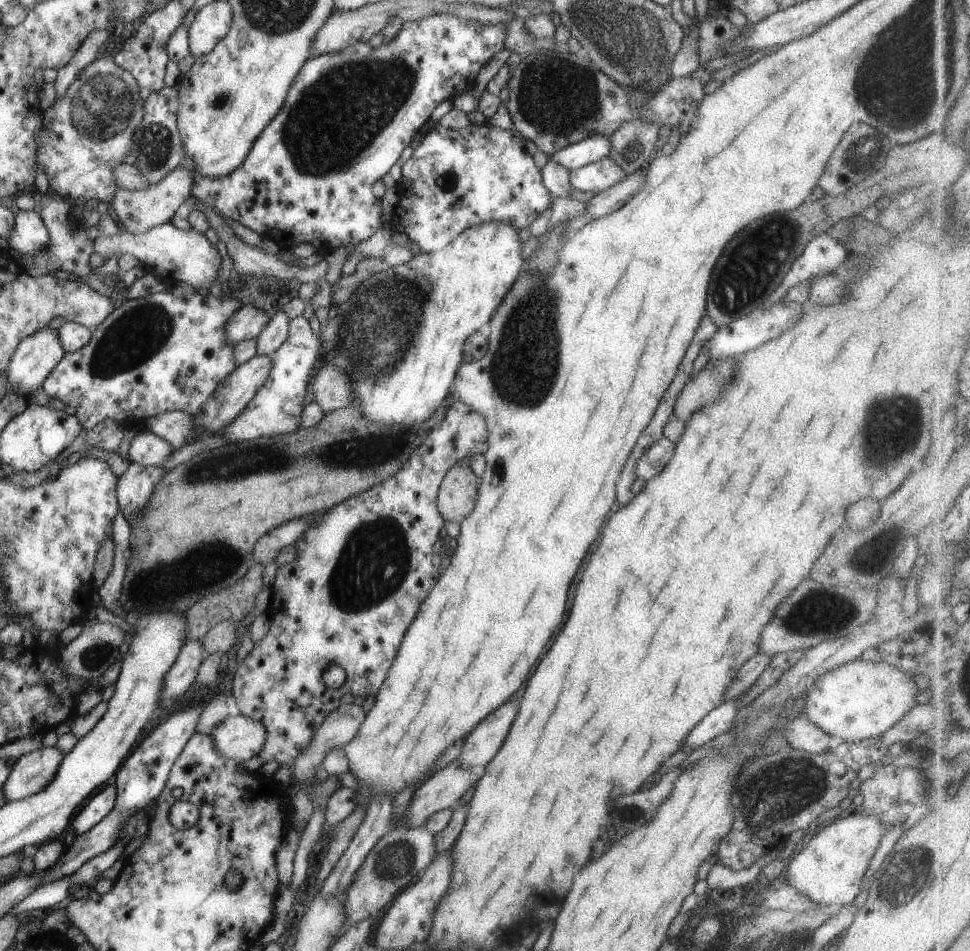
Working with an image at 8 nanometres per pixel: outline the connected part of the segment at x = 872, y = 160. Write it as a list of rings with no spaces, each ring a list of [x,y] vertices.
[[[861,121],[852,122],[851,126],[843,132],[843,136],[839,138],[837,146],[831,151],[816,185],[823,190],[825,195],[834,197],[843,194],[853,185],[873,176],[881,169],[887,158],[887,152],[894,145],[896,145],[895,141],[890,141],[870,124]]]

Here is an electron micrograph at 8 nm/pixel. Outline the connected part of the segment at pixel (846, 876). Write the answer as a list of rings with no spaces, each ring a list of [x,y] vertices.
[[[854,809],[840,815],[829,826],[816,830],[815,835],[788,862],[787,884],[821,906],[840,908],[852,904],[859,892],[861,877],[885,831],[886,826],[875,815],[860,816]]]

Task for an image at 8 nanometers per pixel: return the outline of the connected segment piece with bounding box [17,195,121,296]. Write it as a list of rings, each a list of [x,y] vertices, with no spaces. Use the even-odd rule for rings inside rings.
[[[45,196],[43,197],[42,208],[40,212],[41,220],[48,230],[50,244],[45,250],[38,250],[31,255],[20,254],[17,264],[32,277],[39,275],[47,275],[48,272],[54,272],[61,268],[62,270],[72,271],[79,277],[79,280],[91,287],[91,290],[110,296],[113,290],[113,284],[119,280],[121,274],[116,272],[112,277],[101,278],[95,275],[94,269],[89,266],[89,256],[92,253],[92,236],[91,231],[83,230],[83,213],[85,201],[78,201],[61,196]]]

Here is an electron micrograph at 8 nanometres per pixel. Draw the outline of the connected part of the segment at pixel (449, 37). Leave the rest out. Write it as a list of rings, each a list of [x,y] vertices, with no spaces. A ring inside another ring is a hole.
[[[439,13],[429,15],[427,18],[418,21],[403,21],[397,34],[388,41],[381,43],[377,48],[371,48],[365,42],[356,42],[345,45],[345,48],[337,49],[330,53],[321,53],[316,57],[307,59],[303,66],[297,71],[288,88],[285,104],[281,105],[279,112],[261,129],[257,138],[251,143],[251,148],[246,152],[245,158],[229,174],[221,178],[204,177],[192,171],[192,187],[190,196],[200,202],[212,206],[225,218],[231,218],[243,226],[257,232],[261,238],[267,237],[277,242],[279,248],[291,250],[293,244],[299,242],[310,243],[314,252],[323,256],[327,255],[336,247],[344,247],[350,244],[356,245],[366,238],[369,238],[381,225],[379,215],[382,208],[379,199],[371,193],[371,186],[396,163],[401,150],[417,139],[417,134],[429,120],[432,110],[442,100],[456,97],[459,93],[471,89],[475,77],[482,66],[488,60],[504,49],[504,23],[481,24],[476,20],[467,20],[455,15]]]

